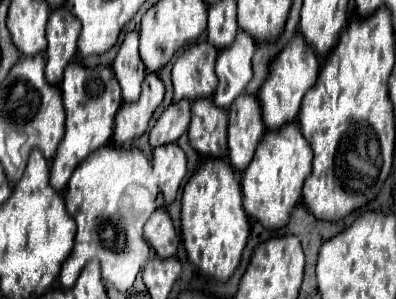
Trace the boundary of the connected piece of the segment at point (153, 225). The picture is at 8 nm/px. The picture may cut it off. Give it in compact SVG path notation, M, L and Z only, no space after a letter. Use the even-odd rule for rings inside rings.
M157 208L149 222L145 224L145 240L155 248L157 256L161 258L169 258L169 256L175 256L177 252L177 244L179 244L179 238L175 234L175 228L173 228L173 222L167 214L165 208Z

